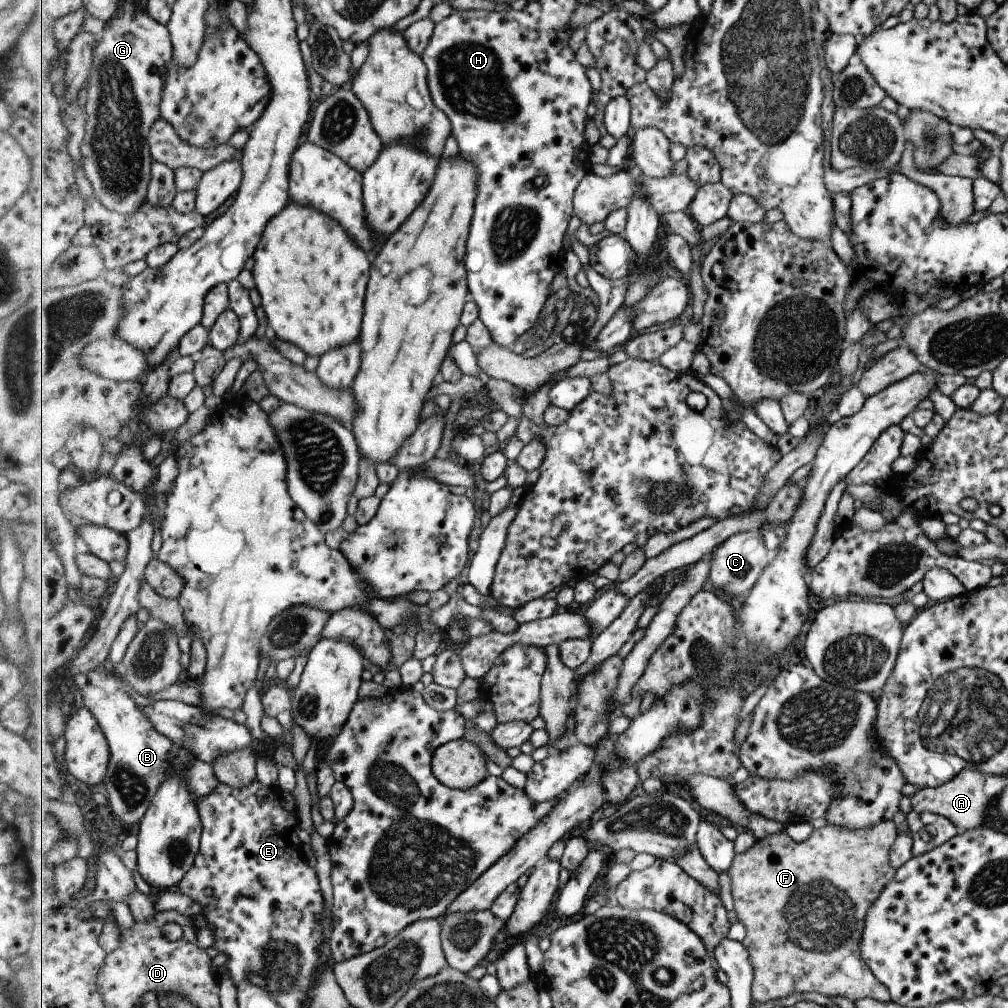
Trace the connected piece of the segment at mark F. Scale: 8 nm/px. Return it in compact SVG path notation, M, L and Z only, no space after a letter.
M882 820L869 826L869 828L861 830L845 830L838 826L826 824L823 827L811 830L811 834L803 842L795 842L787 831L781 834L773 835L764 839L759 839L755 844L745 852L736 856L733 866L728 870L728 876L731 881L731 890L733 890L734 910L736 911L739 921L741 921L747 929L747 938L743 940L743 946L747 948L751 957L751 964L755 970L755 978L752 986L752 995L756 1004L767 1004L773 1000L781 1000L787 998L791 994L803 994L803 992L817 992L821 996L827 998L847 998L847 1000L858 1000L859 998L872 998L877 1002L887 1004L890 1001L889 993L885 987L879 982L871 971L865 966L861 957L861 938L865 912L867 908L872 906L872 902L879 896L880 889L887 885L893 876L895 869L889 866L888 854L897 836L895 825L890 820Z

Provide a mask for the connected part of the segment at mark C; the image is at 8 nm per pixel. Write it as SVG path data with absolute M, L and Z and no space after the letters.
M765 527L751 532L741 532L728 538L715 549L711 559L710 582L717 590L723 590L730 599L737 598L757 584L763 571L769 566L769 549L763 542L763 535L767 533Z

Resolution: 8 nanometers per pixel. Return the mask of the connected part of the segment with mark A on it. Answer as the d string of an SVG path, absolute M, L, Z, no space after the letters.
M963 768L945 784L940 784L935 788L928 786L918 788L918 791L909 797L911 811L939 814L946 818L959 832L983 827L987 811L993 804L993 800L983 794L983 780L983 774L978 770Z

